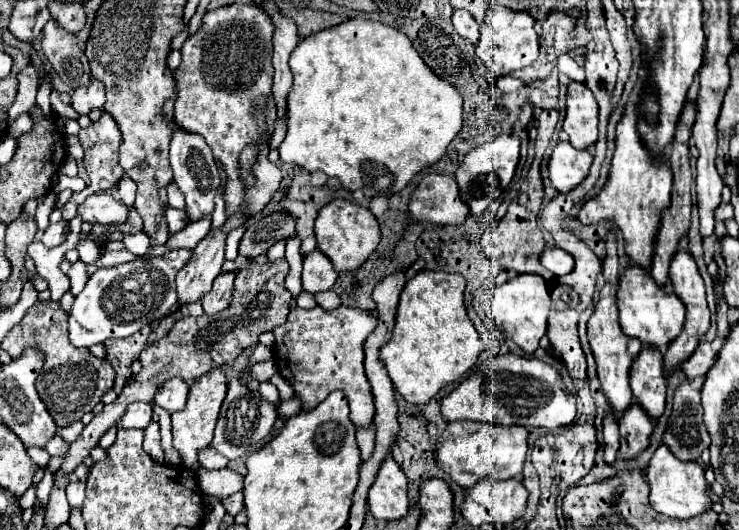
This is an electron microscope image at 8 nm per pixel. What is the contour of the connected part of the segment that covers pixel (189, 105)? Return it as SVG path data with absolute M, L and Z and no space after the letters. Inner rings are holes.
M230 4L230 6L220 6L202 18L202 26L194 36L190 36L184 46L182 46L182 64L174 72L176 88L178 88L178 98L176 98L176 124L188 132L198 132L206 138L208 146L212 148L216 160L224 164L224 170L228 174L228 182L224 186L224 200L226 200L226 214L236 214L240 210L248 214L260 212L274 196L274 192L280 186L280 170L276 164L268 162L268 148L260 150L258 160L254 164L254 176L256 176L256 186L250 190L244 190L242 182L238 180L238 154L240 150L248 144L254 142L260 132L264 130L264 118L260 112L252 110L252 104L262 104L264 96L270 94L272 88L272 32L274 26L268 20L268 14L258 8L256 4Z

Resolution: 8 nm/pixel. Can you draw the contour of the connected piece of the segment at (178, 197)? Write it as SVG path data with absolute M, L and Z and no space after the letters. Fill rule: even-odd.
M170 182L170 184L166 186L166 190L168 190L168 204L170 204L172 208L184 210L184 196L180 194L180 188L178 188L174 182Z

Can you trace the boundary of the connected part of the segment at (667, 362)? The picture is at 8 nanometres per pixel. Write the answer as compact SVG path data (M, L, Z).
M678 250L670 262L670 282L674 292L680 296L680 300L686 306L686 322L684 322L684 330L680 332L680 338L676 338L676 342L668 344L668 350L664 352L664 370L668 372L670 368L676 368L678 364L682 364L698 346L700 338L706 334L706 330L710 328L710 310L708 302L706 302L706 286L704 280L698 272L696 260L690 252L682 252Z

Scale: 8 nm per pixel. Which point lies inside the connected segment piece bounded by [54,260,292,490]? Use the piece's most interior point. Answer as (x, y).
(194, 345)

